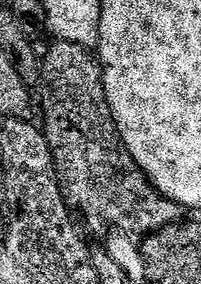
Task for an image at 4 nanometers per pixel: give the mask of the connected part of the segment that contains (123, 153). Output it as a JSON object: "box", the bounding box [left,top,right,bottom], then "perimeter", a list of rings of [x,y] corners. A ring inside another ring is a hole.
{"box":[38,41,185,237],"perimeter":[[[70,41],[53,42],[53,47],[48,52],[43,52],[42,62],[40,64],[40,81],[38,84],[38,103],[44,106],[44,123],[42,122],[42,130],[46,141],[52,150],[52,160],[56,166],[56,177],[60,181],[60,190],[64,193],[64,202],[68,204],[73,212],[85,215],[92,223],[105,223],[105,228],[115,229],[117,231],[127,231],[133,237],[147,237],[153,235],[158,229],[162,229],[166,225],[174,225],[181,222],[185,218],[185,208],[179,207],[174,201],[170,201],[158,190],[154,184],[149,181],[142,173],[142,169],[134,161],[134,157],[130,157],[130,153],[126,149],[126,145],[122,141],[122,137],[116,128],[116,122],[112,116],[112,110],[108,104],[106,97],[106,89],[104,88],[104,70],[100,68],[100,60],[89,48],[82,45],[74,45]]]}

